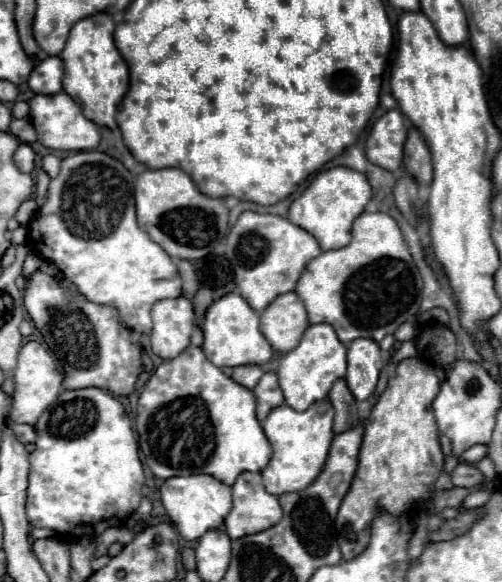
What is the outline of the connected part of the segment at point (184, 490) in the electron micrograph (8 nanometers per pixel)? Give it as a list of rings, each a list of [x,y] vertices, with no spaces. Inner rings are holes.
[[[194,474],[186,478],[174,476],[170,480],[164,480],[160,494],[170,520],[174,522],[176,530],[184,540],[198,540],[210,528],[220,528],[230,514],[230,486],[208,474]]]

